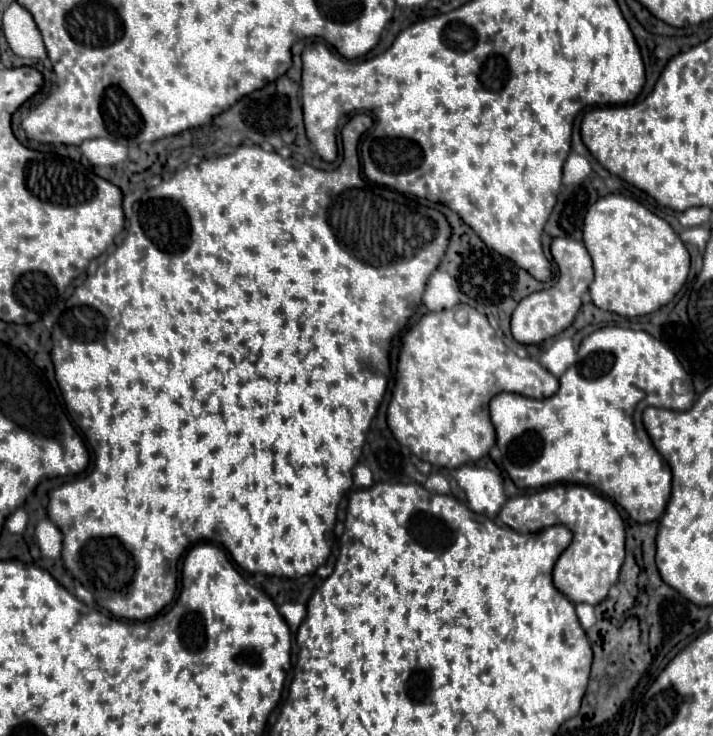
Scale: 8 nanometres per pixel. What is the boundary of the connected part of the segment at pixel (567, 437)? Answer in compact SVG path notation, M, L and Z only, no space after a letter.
M607 326L599 328L577 350L577 362L561 376L559 390L545 400L527 398L521 394L501 392L491 402L491 422L497 434L497 446L503 454L501 464L509 478L519 488L543 488L557 482L583 484L613 498L635 522L657 520L667 506L671 494L671 468L659 456L647 438L639 440L641 412L647 406L667 410L687 411L693 406L695 388L691 376L685 372L674 352L651 334L631 328Z

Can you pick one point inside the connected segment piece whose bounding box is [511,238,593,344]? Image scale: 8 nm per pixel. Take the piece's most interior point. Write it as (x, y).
(537, 317)

